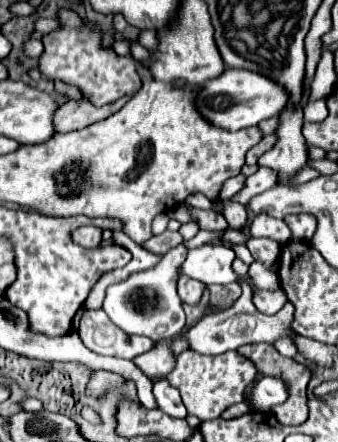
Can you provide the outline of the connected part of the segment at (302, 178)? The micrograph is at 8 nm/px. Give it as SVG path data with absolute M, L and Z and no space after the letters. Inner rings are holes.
M306 166L304 167L304 169L298 171L298 173L294 175L294 177L292 177L292 183L296 185L303 184L317 178L318 176L320 176L320 173L318 171L309 166Z

